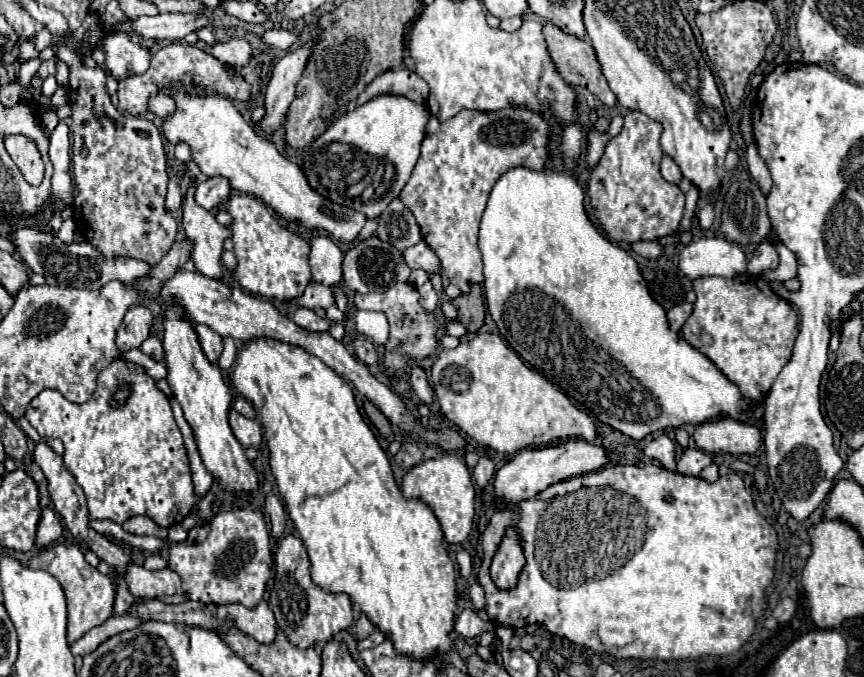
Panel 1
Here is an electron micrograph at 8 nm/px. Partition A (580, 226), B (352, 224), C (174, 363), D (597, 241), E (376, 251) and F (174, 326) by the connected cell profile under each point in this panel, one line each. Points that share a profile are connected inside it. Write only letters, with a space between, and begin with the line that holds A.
A D
B
C F
E

